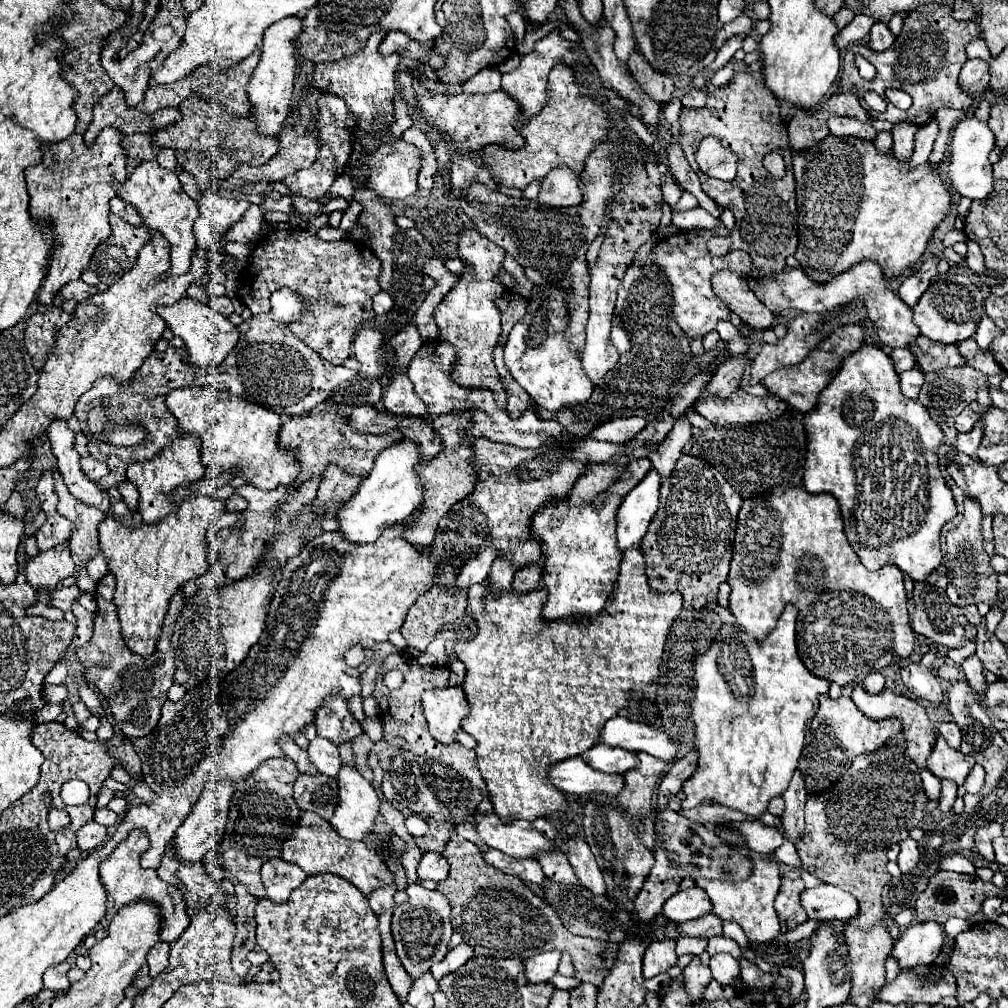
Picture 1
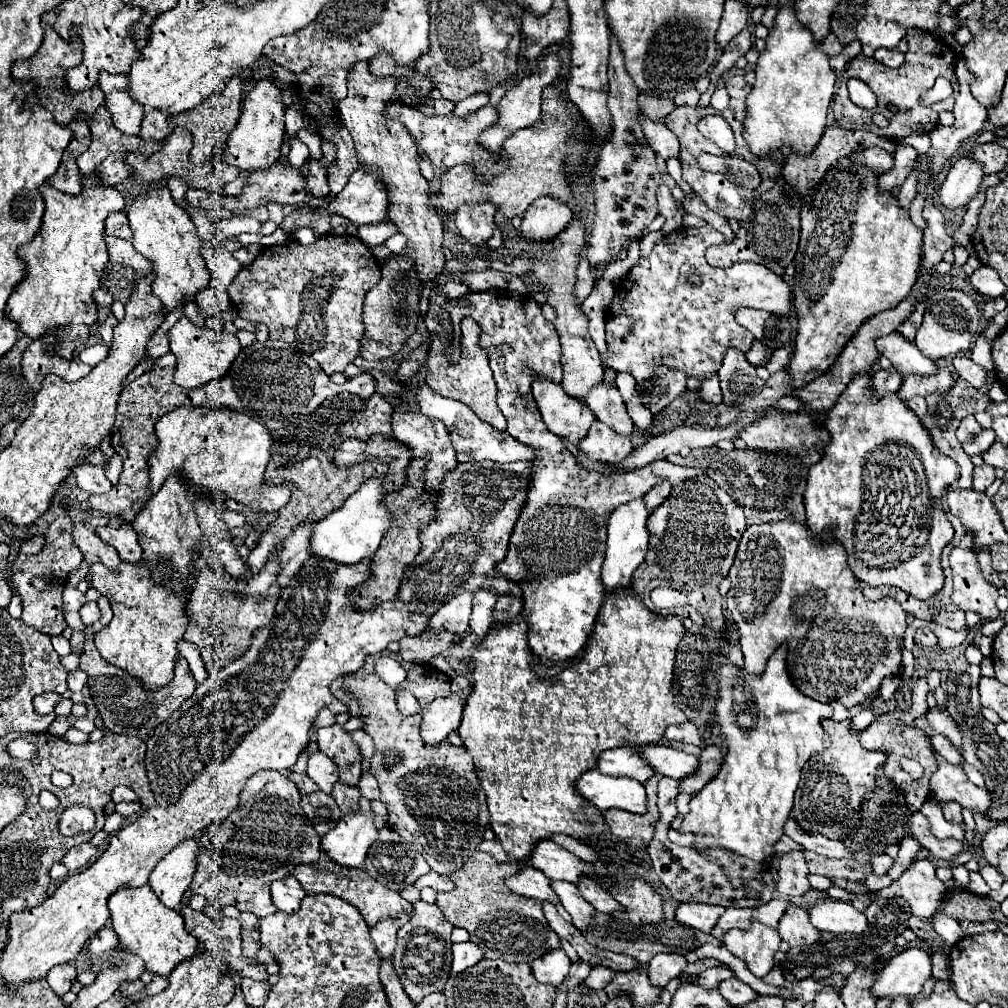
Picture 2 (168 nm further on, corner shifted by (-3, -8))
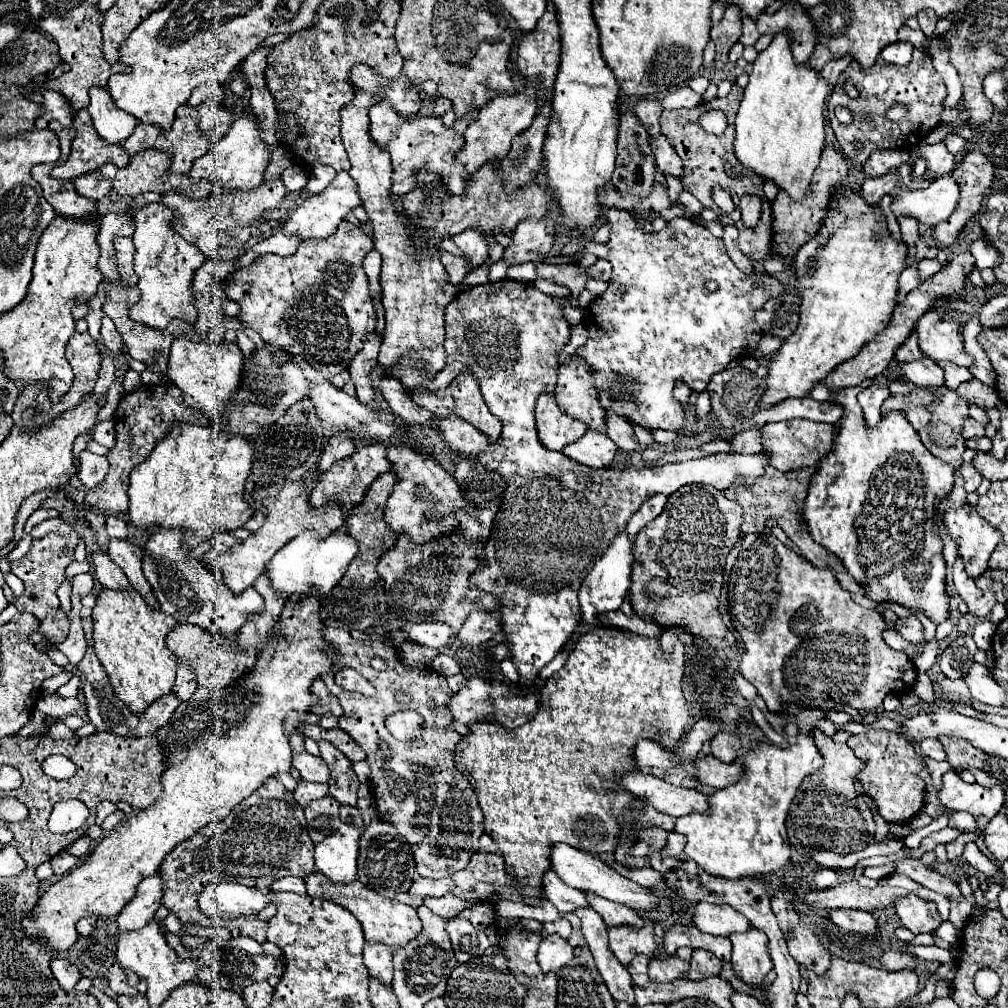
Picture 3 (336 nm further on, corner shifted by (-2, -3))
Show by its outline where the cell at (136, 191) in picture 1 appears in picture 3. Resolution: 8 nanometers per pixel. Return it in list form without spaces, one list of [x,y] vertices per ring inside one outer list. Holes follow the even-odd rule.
[[[159,202],[147,204],[135,214],[133,242],[137,252],[135,252],[133,268],[139,276],[137,286],[141,290],[141,298],[137,304],[129,308],[129,318],[137,324],[149,326],[155,330],[163,330],[175,318],[181,318],[187,324],[197,322],[191,280],[195,270],[203,264],[205,256],[201,254],[199,248],[191,246],[171,230],[171,218],[173,218],[171,210],[167,210],[167,206]]]

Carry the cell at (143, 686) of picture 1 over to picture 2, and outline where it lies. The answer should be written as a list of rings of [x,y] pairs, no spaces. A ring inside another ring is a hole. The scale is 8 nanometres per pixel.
[[[106,597],[98,599],[98,607],[102,611],[102,617],[86,627],[86,643],[84,643],[84,653],[80,657],[80,669],[88,675],[88,687],[90,687],[90,695],[94,699],[94,705],[100,711],[100,717],[104,721],[104,727],[110,733],[118,733],[118,735],[130,735],[130,737],[138,737],[142,741],[148,741],[148,737],[152,735],[152,731],[164,721],[168,719],[196,689],[196,681],[192,677],[192,671],[186,663],[184,657],[176,657],[176,665],[174,665],[174,677],[170,683],[166,683],[164,687],[160,687],[160,691],[148,691],[148,687],[144,687],[144,683],[140,683],[140,679],[136,679],[134,675],[128,675],[124,669],[108,663],[94,645],[94,635],[98,631],[102,631],[110,621],[112,621],[112,609]]]

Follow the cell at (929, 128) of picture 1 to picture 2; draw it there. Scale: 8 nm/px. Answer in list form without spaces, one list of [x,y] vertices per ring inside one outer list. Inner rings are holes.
[[[914,169],[914,171],[908,175],[908,179],[902,183],[902,187],[900,187],[900,193],[898,193],[900,207],[904,207],[904,209],[910,207],[912,199],[916,197],[916,185],[918,185],[918,181],[920,181],[920,173]]]

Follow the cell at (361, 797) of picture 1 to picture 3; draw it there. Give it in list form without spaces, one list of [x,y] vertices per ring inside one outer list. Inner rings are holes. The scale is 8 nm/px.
[[[343,824],[335,834],[325,838],[315,846],[315,868],[323,876],[327,876],[335,884],[349,884],[357,876],[357,852],[359,852],[359,836],[363,830]]]

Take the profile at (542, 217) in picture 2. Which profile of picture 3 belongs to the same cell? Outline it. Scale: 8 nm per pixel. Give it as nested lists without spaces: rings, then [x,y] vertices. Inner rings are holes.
[[[549,218],[523,220],[511,234],[511,244],[505,248],[503,260],[509,266],[523,264],[527,260],[543,260],[553,248],[555,222]]]

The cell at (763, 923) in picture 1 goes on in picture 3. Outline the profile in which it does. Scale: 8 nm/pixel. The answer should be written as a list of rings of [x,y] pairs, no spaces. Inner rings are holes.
[[[751,928],[745,934],[731,934],[733,942],[733,970],[749,986],[761,986],[767,972],[773,968],[767,952],[767,936],[761,930]]]

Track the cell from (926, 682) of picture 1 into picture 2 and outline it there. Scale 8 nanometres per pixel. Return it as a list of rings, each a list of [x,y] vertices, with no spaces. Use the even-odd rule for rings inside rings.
[[[940,707],[928,709],[928,711],[926,711],[926,719],[928,719],[930,727],[932,727],[936,733],[948,737],[948,739],[956,745],[956,749],[960,749],[960,745],[962,745],[962,737],[960,737],[958,725],[956,725],[956,721],[954,721],[944,709],[940,709]]]

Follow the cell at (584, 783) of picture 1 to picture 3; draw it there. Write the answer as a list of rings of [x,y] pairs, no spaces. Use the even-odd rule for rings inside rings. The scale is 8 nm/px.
[[[639,770],[623,776],[621,782],[631,794],[653,804],[659,812],[665,812],[669,816],[679,818],[679,816],[693,814],[693,812],[707,812],[707,806],[709,806],[709,796],[691,788],[671,786]]]

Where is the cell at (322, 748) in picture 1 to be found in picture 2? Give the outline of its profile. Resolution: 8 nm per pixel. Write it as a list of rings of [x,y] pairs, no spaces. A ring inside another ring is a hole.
[[[316,751],[316,753],[310,755],[306,775],[308,775],[324,793],[330,793],[330,791],[332,791],[332,785],[338,781],[336,765],[334,765],[332,759],[328,759],[328,755],[324,755],[322,751]]]

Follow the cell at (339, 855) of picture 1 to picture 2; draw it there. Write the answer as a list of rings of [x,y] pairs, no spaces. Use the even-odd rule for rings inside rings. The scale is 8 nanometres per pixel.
[[[322,853],[320,861],[310,863],[310,865],[300,865],[294,869],[294,877],[300,881],[300,885],[308,891],[308,893],[330,893],[336,897],[346,899],[348,903],[352,903],[362,917],[366,919],[366,923],[372,927],[376,925],[378,919],[382,917],[396,917],[400,911],[406,911],[408,915],[412,915],[412,905],[408,901],[404,901],[400,897],[400,893],[390,891],[388,887],[384,887],[382,883],[378,883],[376,879],[372,879],[368,875],[368,871],[364,869],[356,869],[356,867],[336,867],[332,863],[332,859],[328,859],[328,855]]]

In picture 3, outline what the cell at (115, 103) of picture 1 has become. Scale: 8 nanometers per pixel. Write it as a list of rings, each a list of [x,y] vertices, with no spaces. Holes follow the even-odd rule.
[[[79,110],[75,120],[75,138],[71,142],[71,154],[69,160],[63,166],[53,168],[51,176],[59,180],[73,180],[81,174],[93,172],[99,166],[111,162],[115,166],[129,164],[129,156],[121,150],[121,146],[111,146],[99,138],[91,124],[91,116],[87,110]]]

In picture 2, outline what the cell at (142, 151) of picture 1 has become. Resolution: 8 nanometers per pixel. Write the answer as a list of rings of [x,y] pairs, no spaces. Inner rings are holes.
[[[108,155],[98,165],[96,173],[100,175],[104,185],[118,185],[118,183],[122,183],[130,175],[128,165],[124,163],[124,155]]]

